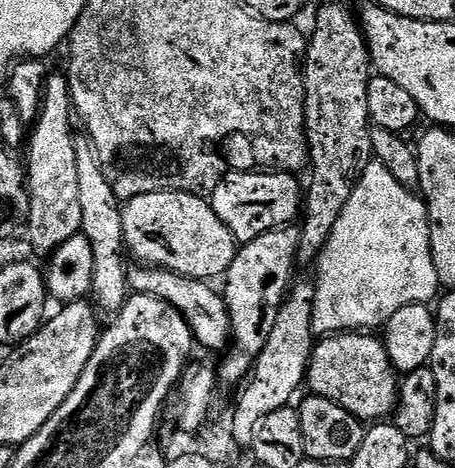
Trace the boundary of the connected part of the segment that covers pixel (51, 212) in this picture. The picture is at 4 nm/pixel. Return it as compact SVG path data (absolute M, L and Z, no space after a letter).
M50 74L43 86L38 117L30 128L25 152L25 186L28 205L25 227L32 247L39 253L50 255L69 237L81 230L81 201L78 196L75 135L71 133L73 106L69 81L64 74Z

